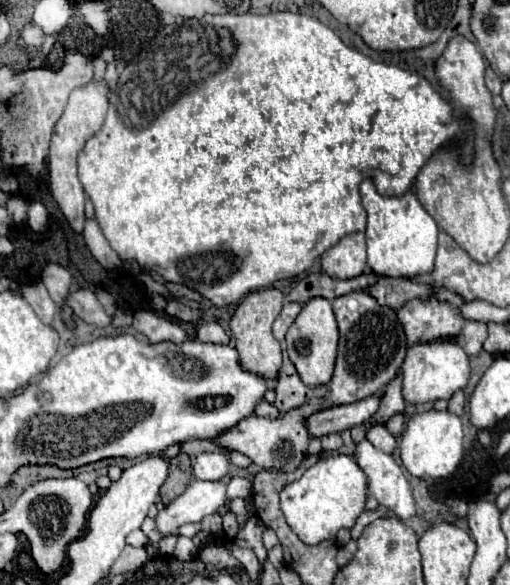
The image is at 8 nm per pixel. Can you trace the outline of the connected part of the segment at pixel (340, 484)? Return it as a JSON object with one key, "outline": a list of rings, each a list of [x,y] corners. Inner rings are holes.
{"outline":[[[328,456],[310,466],[300,480],[288,484],[280,492],[280,504],[288,526],[306,544],[320,544],[322,540],[334,540],[342,528],[352,528],[358,516],[364,512],[368,492],[368,478],[352,456]]]}

